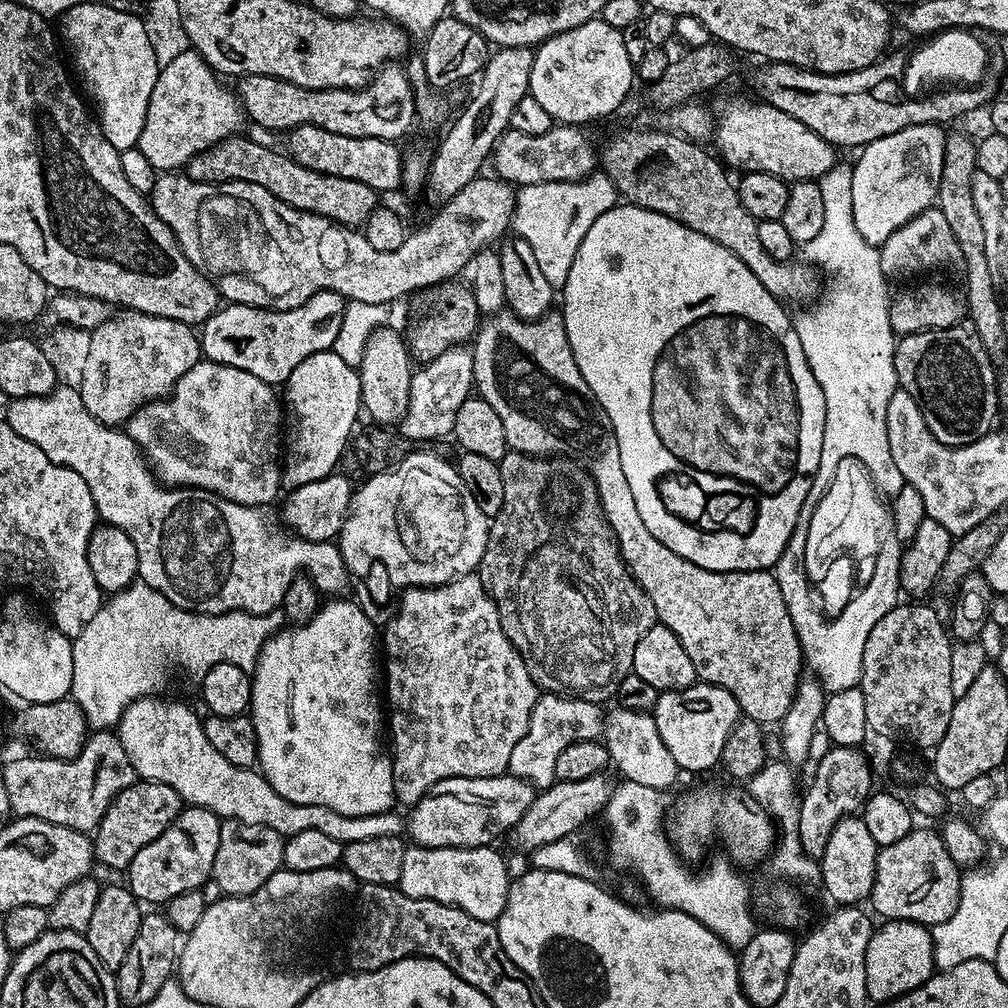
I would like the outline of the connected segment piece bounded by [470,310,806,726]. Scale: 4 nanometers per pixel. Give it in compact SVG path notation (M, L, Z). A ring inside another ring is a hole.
M501 310L489 315L477 327L470 351L474 362L475 391L494 406L511 451L525 452L527 456L537 458L573 452L584 463L583 471L596 483L600 508L616 536L625 566L638 586L646 590L650 602L654 602L657 621L678 634L678 642L682 642L686 654L690 654L690 662L694 662L697 677L703 683L730 690L747 719L765 726L779 725L794 702L796 688L802 679L800 671L805 671L806 661L775 575L763 568L749 572L715 572L694 566L694 562L686 562L686 558L674 554L670 546L662 546L662 542L646 530L646 522L642 522L642 514L638 514L638 505L634 503L630 482L626 482L626 474L622 471L618 438L606 410L590 386L586 386L578 362L574 362L563 315L553 310L539 320L520 320L513 312Z

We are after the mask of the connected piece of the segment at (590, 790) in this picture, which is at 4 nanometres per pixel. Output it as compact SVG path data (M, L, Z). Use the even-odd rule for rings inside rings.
M607 775L591 776L590 778L581 778L579 782L566 782L565 780L557 780L555 784L543 789L537 793L537 796L530 806L530 810L526 810L526 814L522 814L522 818L517 822L511 830L510 839L524 851L524 854L531 854L536 848L546 846L550 842L558 842L559 840L569 839L587 820L592 820L603 813L604 808L608 805L608 800L612 797L613 781L607 780Z

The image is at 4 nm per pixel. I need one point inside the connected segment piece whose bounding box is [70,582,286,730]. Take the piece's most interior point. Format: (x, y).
(129, 649)

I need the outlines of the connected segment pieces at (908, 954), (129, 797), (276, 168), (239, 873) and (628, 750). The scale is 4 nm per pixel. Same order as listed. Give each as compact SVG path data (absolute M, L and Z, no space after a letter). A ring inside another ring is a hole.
M884 920L873 931L870 938L869 953L880 952L880 964L868 965L868 991L873 1001L897 1000L922 986L937 971L934 962L934 942L931 931L925 925L909 920Z
M137 779L122 794L110 802L106 814L102 814L102 822L96 828L92 849L96 851L96 860L104 863L108 868L120 868L126 870L130 862L134 862L134 854L142 850L142 846L150 846L174 818L178 818L182 807L182 801L178 790L170 790L162 782Z
M241 135L228 137L214 147L196 155L185 165L185 175L194 181L207 184L226 181L248 181L262 186L282 202L294 206L303 212L316 213L328 217L348 227L361 227L378 206L379 195L372 187L356 179L339 178L333 175L318 174L307 170L295 159L283 151L268 148L254 140L242 138Z
M225 819L218 834L218 854L214 858L212 875L224 896L249 896L254 894L274 875L281 871L284 862L285 837L270 826L247 824L241 820Z
M619 706L613 707L613 712L609 711L604 717L604 735L602 737L602 743L608 747L608 759L610 761L611 767L617 768L621 773L619 774L623 779L629 780L630 782L638 782L642 786L654 786L655 788L661 790L668 790L668 787L676 780L676 775L678 775L678 769L674 758L670 758L670 750L666 750L666 745L662 743L662 737L658 735L658 726L654 726L654 718L651 712L639 712L638 710L626 710Z

